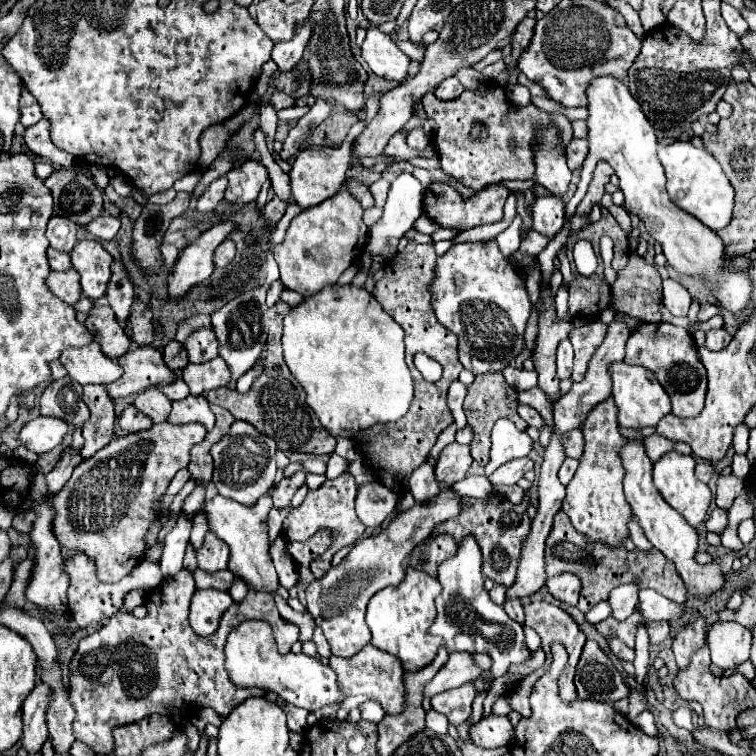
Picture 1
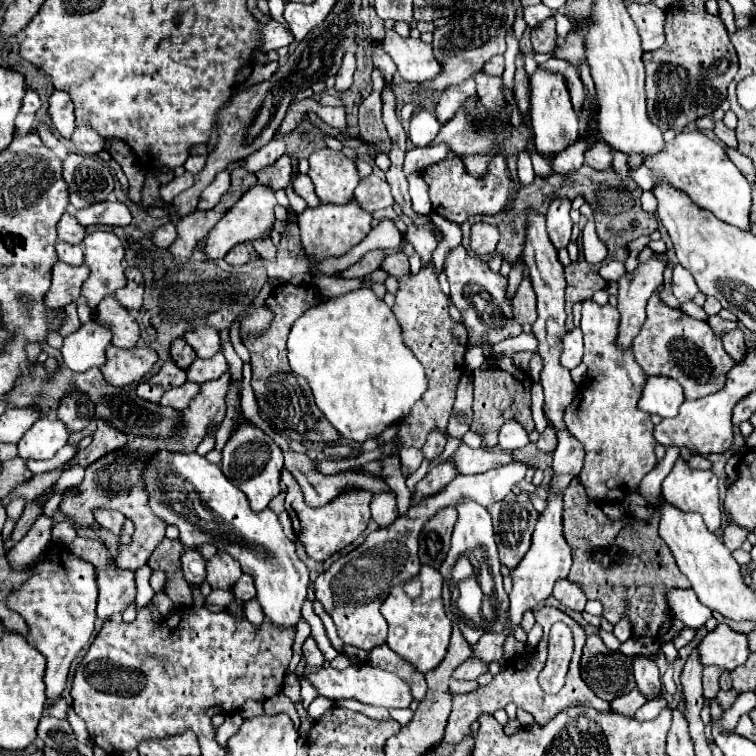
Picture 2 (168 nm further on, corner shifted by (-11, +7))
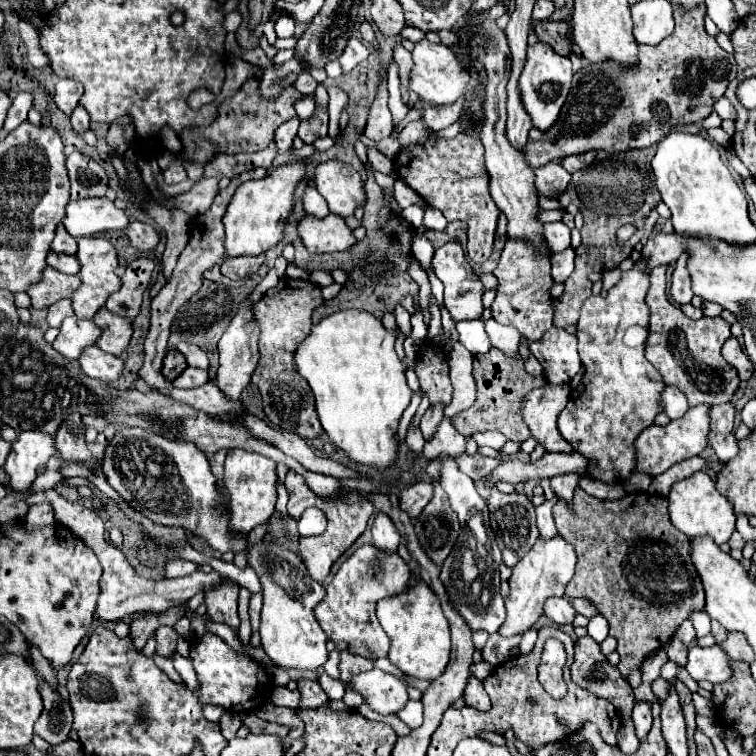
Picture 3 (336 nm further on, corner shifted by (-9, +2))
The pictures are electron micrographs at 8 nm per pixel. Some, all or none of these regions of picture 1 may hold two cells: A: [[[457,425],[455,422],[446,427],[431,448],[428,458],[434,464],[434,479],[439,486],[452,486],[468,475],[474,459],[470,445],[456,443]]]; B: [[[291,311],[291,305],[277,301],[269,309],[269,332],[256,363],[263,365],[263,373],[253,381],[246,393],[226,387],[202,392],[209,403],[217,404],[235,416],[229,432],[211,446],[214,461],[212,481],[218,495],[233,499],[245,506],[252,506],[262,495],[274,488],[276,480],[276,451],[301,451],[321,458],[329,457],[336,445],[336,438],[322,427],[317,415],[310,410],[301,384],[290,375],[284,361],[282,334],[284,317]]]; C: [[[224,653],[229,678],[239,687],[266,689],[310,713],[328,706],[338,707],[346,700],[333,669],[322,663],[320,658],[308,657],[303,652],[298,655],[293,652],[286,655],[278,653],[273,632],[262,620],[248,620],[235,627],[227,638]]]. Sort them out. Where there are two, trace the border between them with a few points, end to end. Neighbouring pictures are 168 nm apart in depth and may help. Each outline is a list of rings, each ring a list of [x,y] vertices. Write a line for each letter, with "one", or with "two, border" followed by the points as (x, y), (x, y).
A: two, border (455, 442), (451, 442), (438, 455), (436, 464)
B: two, border (236, 420), (244, 420), (252, 424), (271, 438), (278, 448)
C: one

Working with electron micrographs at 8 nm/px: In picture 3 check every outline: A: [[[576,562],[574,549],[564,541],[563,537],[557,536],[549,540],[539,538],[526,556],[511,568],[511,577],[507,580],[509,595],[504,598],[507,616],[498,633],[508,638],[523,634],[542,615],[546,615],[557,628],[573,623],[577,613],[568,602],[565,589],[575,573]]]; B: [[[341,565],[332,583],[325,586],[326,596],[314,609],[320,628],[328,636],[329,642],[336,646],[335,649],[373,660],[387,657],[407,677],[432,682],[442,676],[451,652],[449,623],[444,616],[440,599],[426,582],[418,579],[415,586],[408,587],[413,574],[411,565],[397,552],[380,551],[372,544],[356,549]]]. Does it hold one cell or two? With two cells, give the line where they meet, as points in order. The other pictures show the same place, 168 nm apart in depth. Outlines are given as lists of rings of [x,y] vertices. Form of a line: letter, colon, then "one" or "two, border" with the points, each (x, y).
A: two, border (564, 596), (550, 596), (542, 605), (543, 614)
B: two, border (408, 587), (387, 599), (381, 599), (375, 606), (377, 619), (389, 639), (387, 656)

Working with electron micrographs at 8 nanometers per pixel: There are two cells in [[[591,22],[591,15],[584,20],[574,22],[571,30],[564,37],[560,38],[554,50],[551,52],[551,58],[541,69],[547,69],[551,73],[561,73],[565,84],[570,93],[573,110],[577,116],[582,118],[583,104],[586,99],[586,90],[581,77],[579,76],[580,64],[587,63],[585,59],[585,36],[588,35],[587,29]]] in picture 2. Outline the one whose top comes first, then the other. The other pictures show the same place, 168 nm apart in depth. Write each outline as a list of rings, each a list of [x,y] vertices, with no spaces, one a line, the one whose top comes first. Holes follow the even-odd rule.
[[[591,15],[584,20],[574,22],[568,34],[557,41],[551,52],[551,58],[564,60],[575,66],[576,69],[580,68],[580,64],[583,62],[587,63],[587,59],[585,59],[585,36],[588,35],[587,29],[589,29],[590,22]]]
[[[550,58],[548,62],[542,64],[540,67],[541,69],[547,69],[547,71],[551,73],[561,73],[562,77],[564,77],[565,84],[568,87],[568,92],[570,93],[573,110],[576,111],[579,118],[582,118],[583,104],[587,99],[585,86],[578,73],[579,70],[564,60],[553,58]]]

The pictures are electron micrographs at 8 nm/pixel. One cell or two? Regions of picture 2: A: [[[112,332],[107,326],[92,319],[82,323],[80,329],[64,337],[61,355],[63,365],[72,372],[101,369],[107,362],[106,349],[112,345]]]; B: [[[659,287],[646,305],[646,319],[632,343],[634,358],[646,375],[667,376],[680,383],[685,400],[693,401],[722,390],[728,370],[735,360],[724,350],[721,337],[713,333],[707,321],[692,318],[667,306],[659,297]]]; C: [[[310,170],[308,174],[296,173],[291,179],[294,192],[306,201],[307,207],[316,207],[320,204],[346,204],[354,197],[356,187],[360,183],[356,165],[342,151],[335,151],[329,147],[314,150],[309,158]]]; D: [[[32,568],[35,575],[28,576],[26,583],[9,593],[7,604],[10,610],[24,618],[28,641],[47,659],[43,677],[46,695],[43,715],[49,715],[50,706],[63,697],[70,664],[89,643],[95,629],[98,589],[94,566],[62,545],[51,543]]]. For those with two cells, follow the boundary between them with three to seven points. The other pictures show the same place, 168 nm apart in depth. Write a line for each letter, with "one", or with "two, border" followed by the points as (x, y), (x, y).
A: one
B: one
C: two, border (308, 174), (313, 183), (315, 195), (321, 203)
D: one

